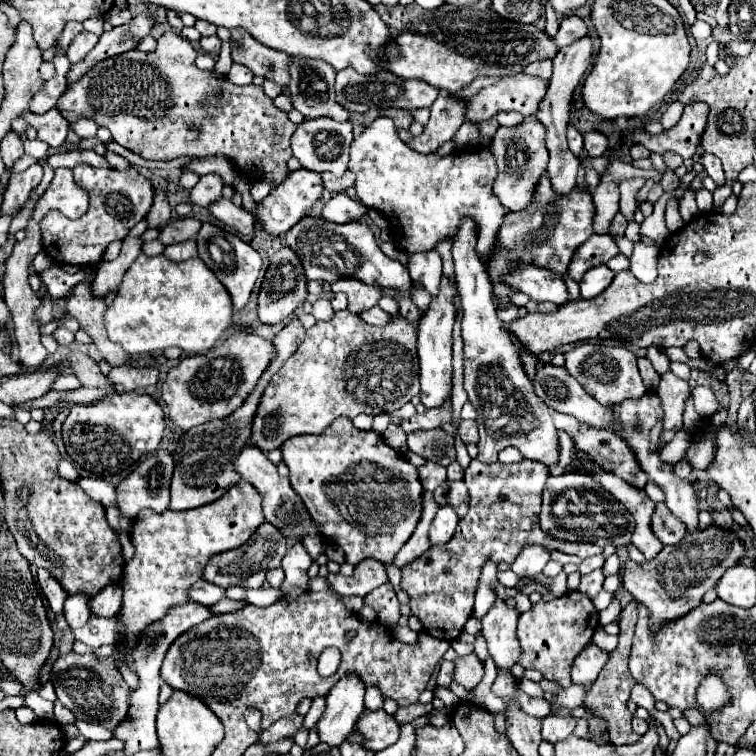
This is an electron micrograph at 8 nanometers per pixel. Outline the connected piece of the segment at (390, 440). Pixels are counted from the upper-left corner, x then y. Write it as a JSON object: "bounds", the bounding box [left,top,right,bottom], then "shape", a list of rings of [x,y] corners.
{"bounds":[381,423,407,453],"shape":[[[389,423],[389,427],[381,433],[381,437],[385,439],[385,443],[393,449],[397,449],[399,453],[405,453],[407,447],[405,447],[405,431],[399,429],[397,423]]]}

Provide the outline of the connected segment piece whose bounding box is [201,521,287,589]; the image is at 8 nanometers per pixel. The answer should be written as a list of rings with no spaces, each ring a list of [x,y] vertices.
[[[263,523],[249,539],[247,543],[243,543],[241,547],[235,547],[231,551],[223,551],[223,553],[215,553],[211,555],[211,559],[207,561],[207,565],[203,567],[201,571],[201,577],[217,587],[233,587],[233,585],[239,585],[239,587],[245,587],[245,589],[259,589],[265,581],[265,573],[269,569],[275,569],[279,567],[283,555],[287,551],[287,539],[285,535],[273,527],[271,523]]]

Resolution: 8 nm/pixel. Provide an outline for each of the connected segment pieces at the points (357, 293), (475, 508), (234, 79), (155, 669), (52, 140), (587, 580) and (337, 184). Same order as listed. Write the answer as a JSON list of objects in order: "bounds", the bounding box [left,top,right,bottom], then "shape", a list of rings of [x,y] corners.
[{"bounds":[331,279,381,313],"shape":[[[339,279],[331,283],[331,289],[335,293],[345,293],[349,299],[349,311],[357,313],[363,309],[369,309],[377,305],[381,299],[381,291],[375,285],[365,285],[359,279]]]},{"bounds":[401,459,603,641],"shape":[[[473,459],[465,469],[465,485],[469,491],[469,511],[459,521],[455,537],[447,545],[429,547],[423,555],[401,567],[401,589],[409,595],[411,615],[419,617],[425,631],[437,639],[455,641],[467,619],[473,615],[475,591],[485,561],[513,563],[525,543],[545,543],[549,551],[563,551],[581,559],[601,555],[603,549],[595,543],[557,543],[547,539],[537,519],[541,511],[541,493],[549,469],[543,463],[523,459],[521,463],[481,463]]]},{"bounds":[227,63,253,85],"shape":[[[233,63],[233,67],[231,67],[229,73],[227,73],[227,79],[229,79],[231,83],[235,83],[235,85],[249,85],[251,79],[253,79],[253,73],[251,73],[247,67]]]},{"bounds":[113,603,213,755],"shape":[[[181,603],[181,605],[173,605],[167,615],[157,621],[157,623],[151,623],[147,629],[143,629],[137,637],[137,645],[133,647],[131,651],[131,665],[133,665],[133,671],[137,673],[139,677],[139,687],[137,689],[129,689],[129,713],[127,717],[115,727],[113,735],[117,739],[121,739],[125,743],[123,747],[123,753],[125,755],[133,755],[137,751],[143,751],[143,749],[149,749],[149,747],[155,747],[159,741],[157,741],[157,731],[155,731],[155,715],[159,711],[159,687],[161,687],[161,675],[159,675],[159,669],[161,669],[161,663],[163,663],[163,657],[167,653],[167,649],[171,647],[171,643],[185,631],[189,631],[191,627],[203,623],[205,619],[213,617],[213,613],[207,609],[207,607],[201,607],[197,603]]]},{"bounds":[23,109,69,147],"shape":[[[51,109],[43,115],[23,115],[23,119],[33,125],[37,129],[37,137],[41,137],[41,141],[49,143],[51,147],[59,147],[69,131],[69,123],[63,119],[63,115],[57,109]]]},{"bounds":[579,569,605,599],"shape":[[[595,569],[593,573],[589,575],[583,575],[581,577],[581,585],[579,585],[579,591],[589,595],[591,599],[603,589],[603,581],[605,581],[605,575],[603,575],[603,569]]]},{"bounds":[321,171,353,193],"shape":[[[345,171],[343,177],[335,177],[335,175],[321,175],[323,177],[323,187],[331,193],[343,193],[345,189],[353,187],[353,173],[351,171]]]}]

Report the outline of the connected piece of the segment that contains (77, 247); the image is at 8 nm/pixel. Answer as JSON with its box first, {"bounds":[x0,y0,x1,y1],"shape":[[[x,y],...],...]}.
{"bounds":[41,163,153,265],"shape":[[[87,163],[75,167],[75,181],[91,195],[89,211],[75,221],[61,215],[61,211],[49,211],[49,215],[45,215],[45,219],[41,221],[43,249],[55,261],[71,265],[91,265],[103,257],[111,241],[125,239],[135,223],[139,223],[147,215],[153,203],[153,185],[135,169],[95,169]]]}

